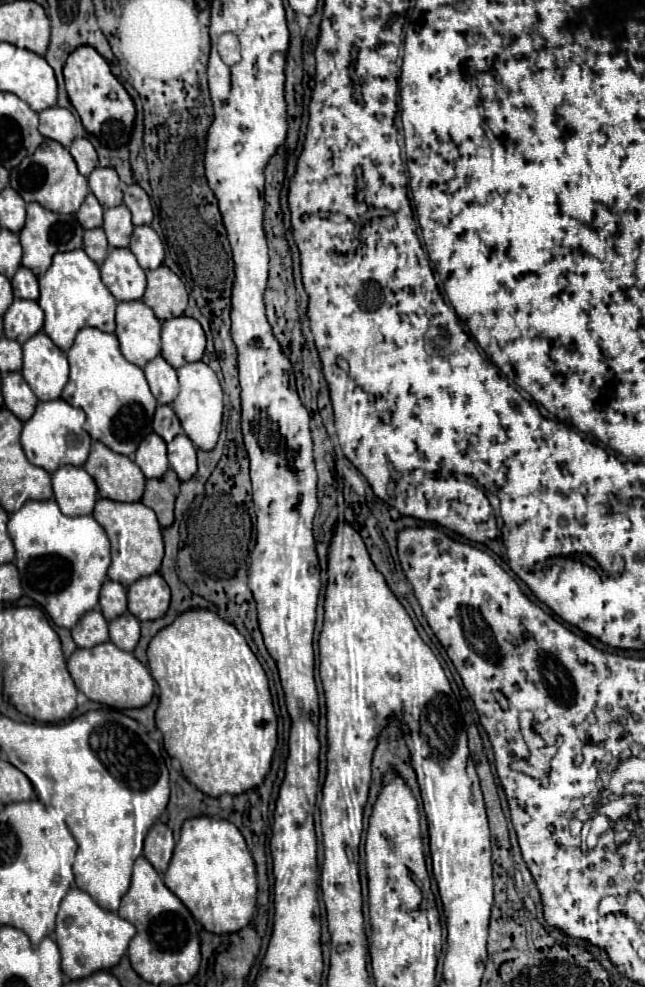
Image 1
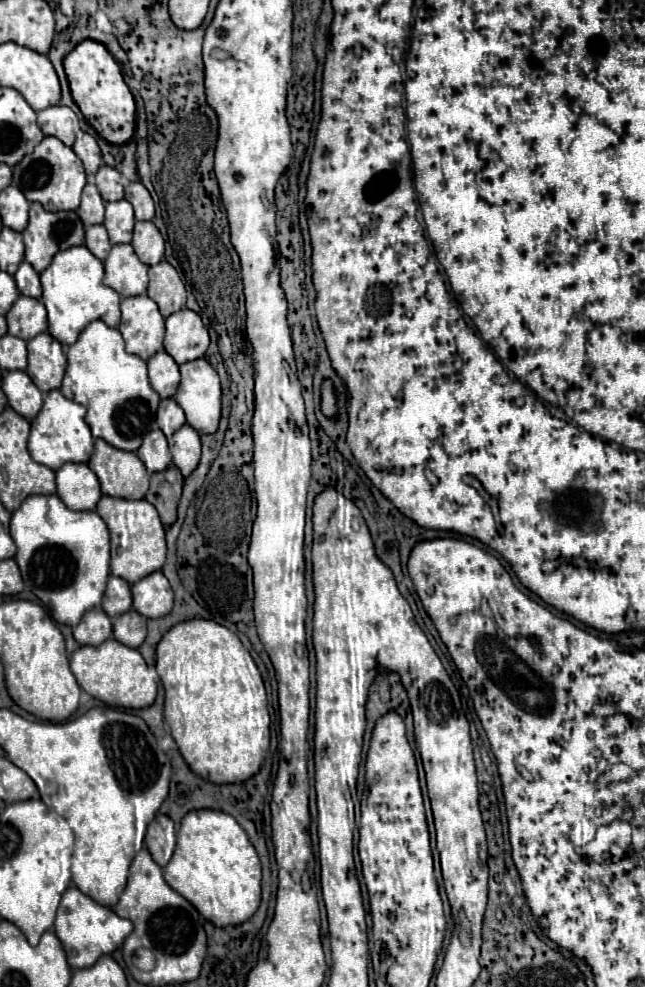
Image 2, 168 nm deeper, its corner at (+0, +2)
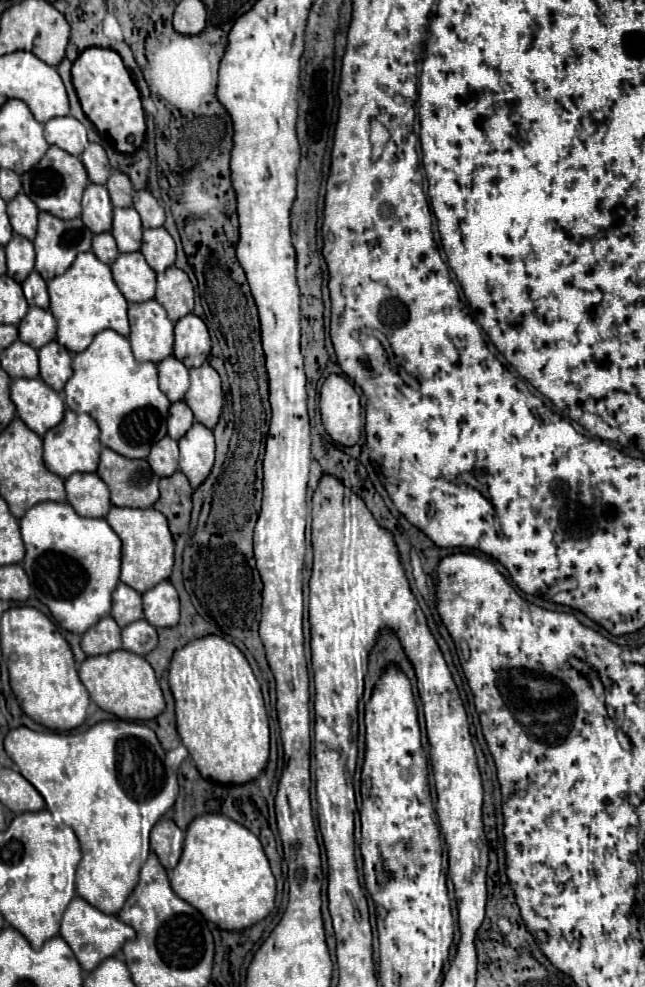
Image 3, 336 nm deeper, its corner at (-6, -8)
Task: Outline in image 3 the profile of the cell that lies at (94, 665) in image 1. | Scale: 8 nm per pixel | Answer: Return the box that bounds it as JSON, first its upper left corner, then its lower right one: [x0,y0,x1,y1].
[79,650,165,720]

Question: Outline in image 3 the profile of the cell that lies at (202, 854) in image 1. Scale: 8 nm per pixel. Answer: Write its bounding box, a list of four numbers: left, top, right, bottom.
[169,814,275,930]

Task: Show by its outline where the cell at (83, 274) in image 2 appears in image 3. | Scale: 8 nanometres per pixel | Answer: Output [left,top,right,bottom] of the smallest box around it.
[47,252,129,352]

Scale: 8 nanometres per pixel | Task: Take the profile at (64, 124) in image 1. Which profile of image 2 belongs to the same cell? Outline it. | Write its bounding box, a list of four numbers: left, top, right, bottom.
[37,106,77,146]

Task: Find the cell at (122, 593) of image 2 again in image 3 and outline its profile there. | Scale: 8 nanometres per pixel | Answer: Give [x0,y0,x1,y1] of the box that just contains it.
[111,584,143,628]

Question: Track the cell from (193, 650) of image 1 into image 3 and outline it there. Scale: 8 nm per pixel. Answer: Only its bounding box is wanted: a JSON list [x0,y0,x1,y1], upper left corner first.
[169,636,269,784]

